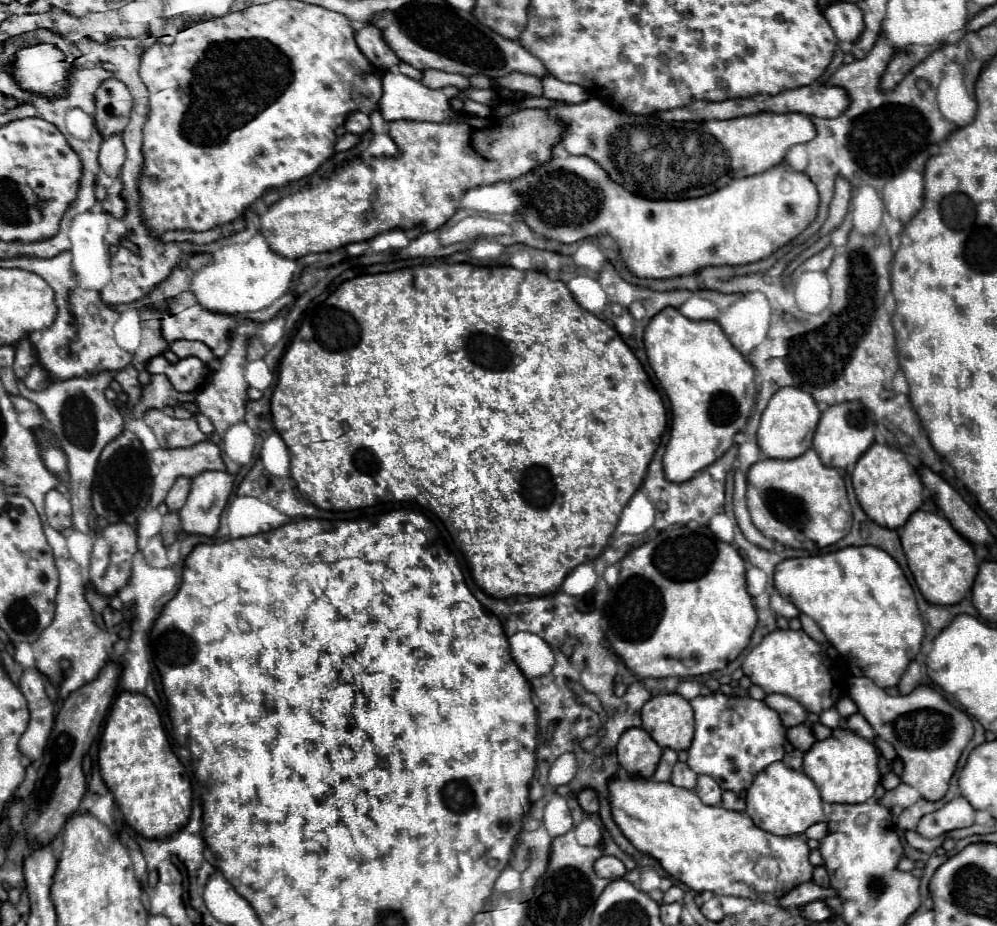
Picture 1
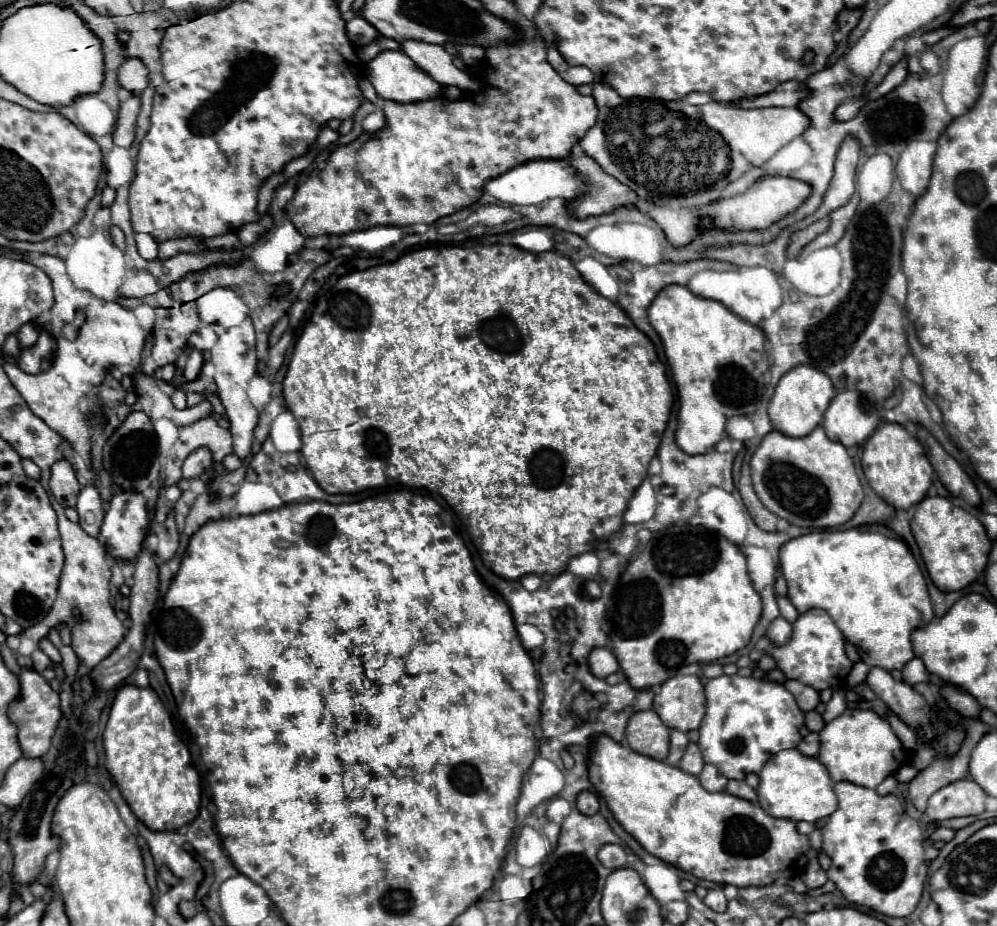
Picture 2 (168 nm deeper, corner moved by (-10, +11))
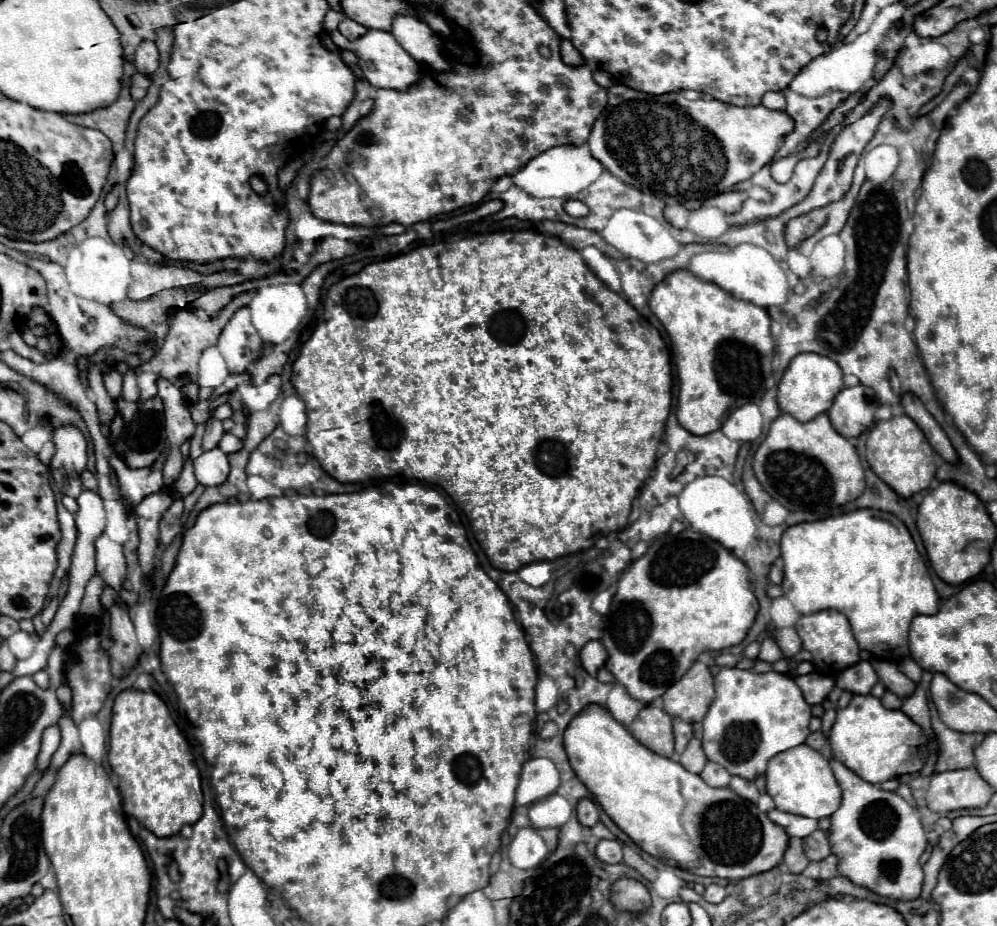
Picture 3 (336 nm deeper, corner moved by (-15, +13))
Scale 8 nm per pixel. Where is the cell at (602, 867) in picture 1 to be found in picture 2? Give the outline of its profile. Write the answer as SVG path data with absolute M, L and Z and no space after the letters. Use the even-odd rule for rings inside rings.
M605 844L599 850L599 862L611 870L623 868L627 864L627 852L619 844Z

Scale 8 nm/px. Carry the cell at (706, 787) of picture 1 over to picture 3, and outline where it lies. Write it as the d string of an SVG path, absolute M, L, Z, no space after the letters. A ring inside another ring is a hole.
M706 762L704 770L700 772L702 780L708 784L708 786L716 786L716 788L722 788L722 786L728 786L730 782L730 774L716 762Z

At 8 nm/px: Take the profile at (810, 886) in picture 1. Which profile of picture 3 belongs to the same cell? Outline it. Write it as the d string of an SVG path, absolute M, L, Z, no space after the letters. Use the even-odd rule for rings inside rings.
M830 854L828 858L824 858L824 860L820 862L820 878L822 878L822 880L834 878L834 876L838 874L838 870L836 870L836 864L838 864L838 858L836 858L834 854Z

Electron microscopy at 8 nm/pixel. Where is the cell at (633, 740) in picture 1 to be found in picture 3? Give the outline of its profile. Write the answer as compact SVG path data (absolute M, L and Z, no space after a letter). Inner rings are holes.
M644 706L628 730L652 752L666 758L674 756L672 718L660 706Z

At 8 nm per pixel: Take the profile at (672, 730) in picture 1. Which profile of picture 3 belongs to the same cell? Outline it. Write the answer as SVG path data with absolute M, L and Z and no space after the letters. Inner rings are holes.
M696 660L694 666L674 682L662 696L662 708L686 722L702 722L714 700L714 678L710 668Z

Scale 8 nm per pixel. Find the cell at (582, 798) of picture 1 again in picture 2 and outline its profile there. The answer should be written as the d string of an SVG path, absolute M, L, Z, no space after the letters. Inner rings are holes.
M589 790L581 792L581 794L579 794L579 798L577 798L577 808L579 808L583 814L587 814L587 816L595 814L595 812L599 810L597 794L593 794L593 792L589 792Z

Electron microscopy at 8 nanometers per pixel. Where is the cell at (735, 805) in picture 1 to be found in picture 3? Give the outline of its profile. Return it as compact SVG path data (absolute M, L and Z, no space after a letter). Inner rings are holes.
M734 776L734 778L730 780L730 788L732 788L732 790L738 794L738 796L742 796L744 800L748 800L748 802L754 802L754 804L758 802L758 796L760 796L760 792L758 792L758 788L754 786L754 782Z

